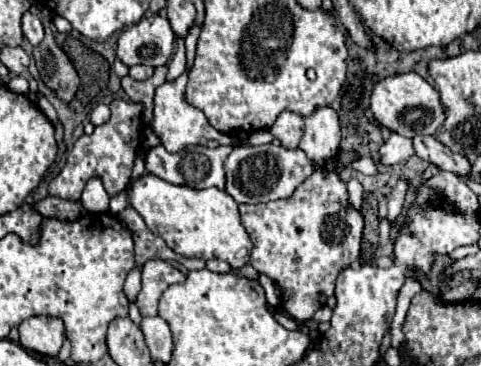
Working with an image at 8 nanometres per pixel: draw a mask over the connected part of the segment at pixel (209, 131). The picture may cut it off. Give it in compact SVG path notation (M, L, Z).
M202 24L194 26L190 29L189 34L185 38L185 49L186 49L186 68L185 71L175 80L175 82L165 82L163 86L157 88L155 92L155 118L153 118L153 124L151 128L155 130L155 134L161 138L163 146L169 150L169 152L179 152L187 146L209 146L209 148L215 148L215 146L221 146L221 144L235 144L239 142L239 138L233 138L233 136L227 136L227 134L221 134L217 132L209 120L205 118L205 114L201 110L197 110L195 106L191 106L187 100L185 100L185 84L188 82L189 70L193 66L196 44Z

